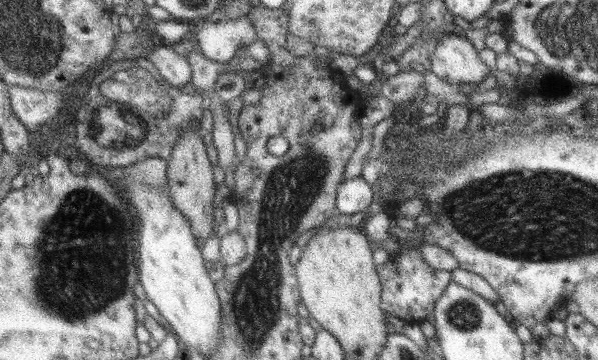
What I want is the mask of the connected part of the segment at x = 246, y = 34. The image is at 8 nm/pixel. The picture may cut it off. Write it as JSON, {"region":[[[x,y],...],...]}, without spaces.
{"region":[[[245,16],[224,22],[199,22],[195,31],[198,52],[213,62],[230,64],[238,46],[257,40],[252,23]]]}

